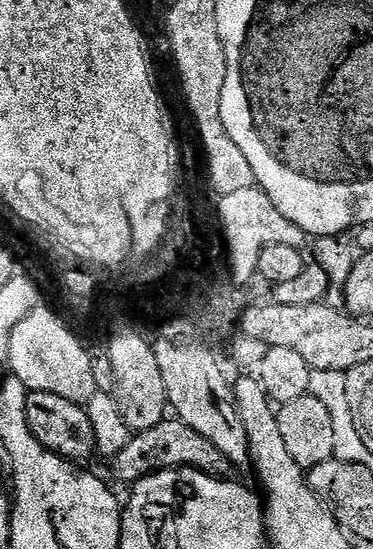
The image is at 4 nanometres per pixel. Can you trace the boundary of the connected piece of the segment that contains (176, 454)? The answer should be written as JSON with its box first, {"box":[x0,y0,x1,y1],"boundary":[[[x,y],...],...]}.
{"box":[111,420,229,484],"boundary":[[[165,420],[153,427],[152,430],[144,430],[136,433],[135,438],[115,459],[111,462],[111,470],[119,482],[134,484],[148,478],[159,470],[177,470],[190,468],[200,470],[214,478],[226,479],[229,463],[225,454],[218,450],[217,446],[200,432],[194,431],[189,424],[180,420]]]}

